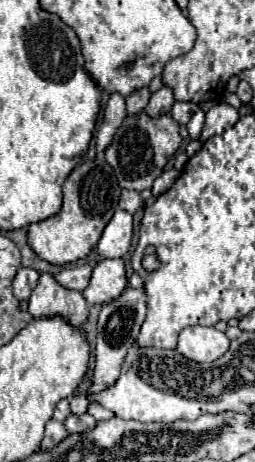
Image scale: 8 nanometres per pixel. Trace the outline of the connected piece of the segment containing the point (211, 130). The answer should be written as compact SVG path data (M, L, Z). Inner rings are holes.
M216 104L214 108L210 108L206 112L206 124L204 124L204 130L202 130L202 136L200 136L200 142L206 142L210 136L216 136L216 134L222 134L228 126L232 126L234 122L238 120L238 112L230 106L230 104Z

